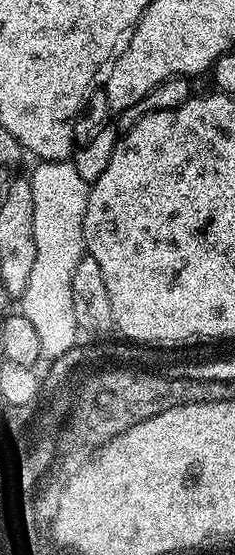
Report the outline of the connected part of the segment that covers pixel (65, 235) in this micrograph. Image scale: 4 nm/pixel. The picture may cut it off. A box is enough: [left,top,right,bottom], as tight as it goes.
[19,159,89,362]

